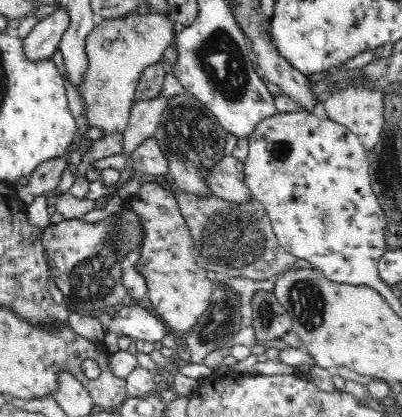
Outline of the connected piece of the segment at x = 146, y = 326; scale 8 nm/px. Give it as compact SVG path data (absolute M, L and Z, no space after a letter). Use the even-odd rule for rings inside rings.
M125 304L116 313L116 320L110 319L110 312L105 310L98 318L103 327L108 326L110 332L105 331L105 348L107 352L114 354L119 351L117 338L120 333L129 335L131 338L157 343L169 337L171 330L167 329L161 318L152 309L137 304Z

